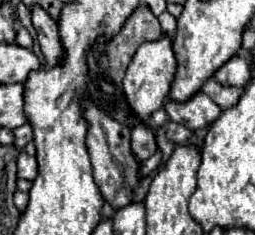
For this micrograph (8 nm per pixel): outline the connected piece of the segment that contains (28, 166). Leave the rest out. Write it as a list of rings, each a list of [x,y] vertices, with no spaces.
[[[21,152],[17,156],[17,178],[33,180],[33,176],[37,176],[37,160],[35,160],[35,156]]]

